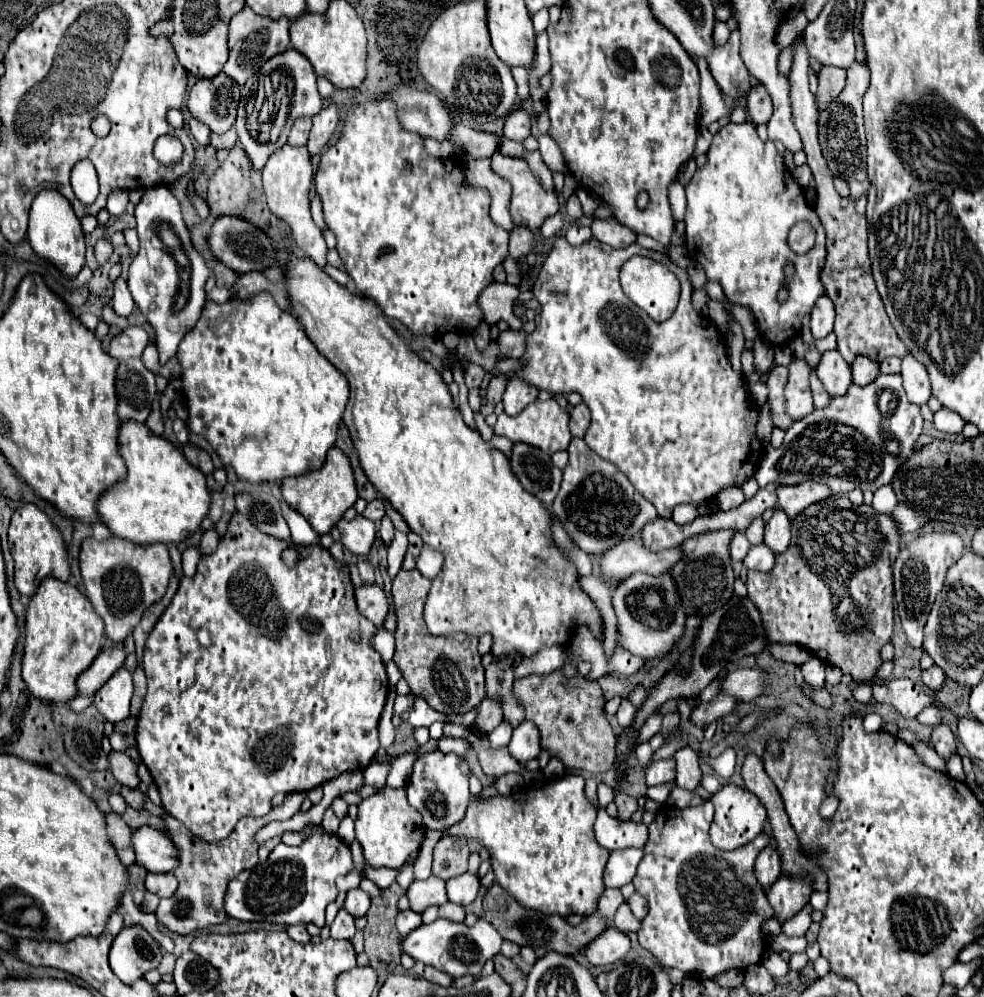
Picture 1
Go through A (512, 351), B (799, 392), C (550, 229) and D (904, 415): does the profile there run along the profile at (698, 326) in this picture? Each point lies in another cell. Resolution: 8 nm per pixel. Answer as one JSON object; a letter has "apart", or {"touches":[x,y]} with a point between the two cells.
{"A":{"touches":[524,346]},"B":"apart","C":{"touches":[555,235]},"D":{"touches":[758,461]}}

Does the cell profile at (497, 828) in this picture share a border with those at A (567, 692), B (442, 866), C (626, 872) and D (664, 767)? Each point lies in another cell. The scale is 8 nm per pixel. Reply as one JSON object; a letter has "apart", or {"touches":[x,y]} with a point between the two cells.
{"A":{"touches":[575,770]},"B":{"touches":[456,835]},"C":{"touches":[604,871]},"D":"apart"}

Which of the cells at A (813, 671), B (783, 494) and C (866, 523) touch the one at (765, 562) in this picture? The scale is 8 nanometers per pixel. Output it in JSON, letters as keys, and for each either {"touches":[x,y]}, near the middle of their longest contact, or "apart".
{"A":"apart","B":"apart","C":{"touches":[765,571]}}

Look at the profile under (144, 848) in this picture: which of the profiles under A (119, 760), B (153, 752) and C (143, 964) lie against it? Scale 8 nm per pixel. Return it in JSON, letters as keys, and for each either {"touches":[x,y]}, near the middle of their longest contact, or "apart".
{"A":"apart","B":"apart","C":"apart"}

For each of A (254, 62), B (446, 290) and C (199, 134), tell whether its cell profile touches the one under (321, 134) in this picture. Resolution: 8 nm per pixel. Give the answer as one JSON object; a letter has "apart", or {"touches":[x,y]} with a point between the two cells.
{"A":"apart","B":{"touches":[329,143]},"C":"apart"}

